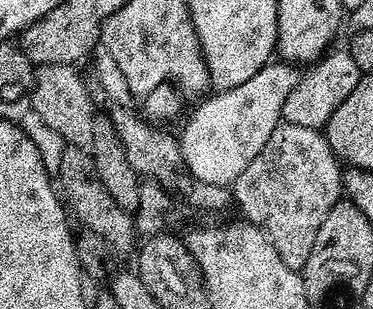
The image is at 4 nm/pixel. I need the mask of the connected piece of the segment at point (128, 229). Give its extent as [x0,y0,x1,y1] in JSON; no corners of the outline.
[58,147,138,254]

